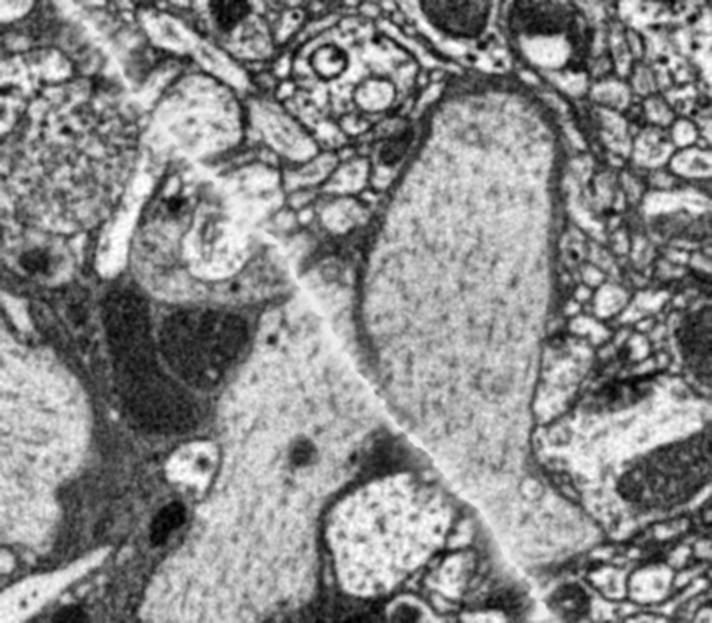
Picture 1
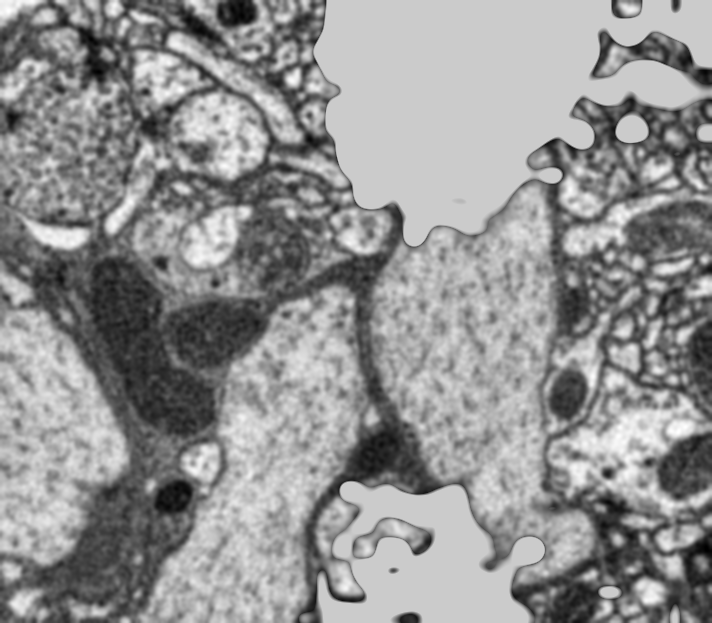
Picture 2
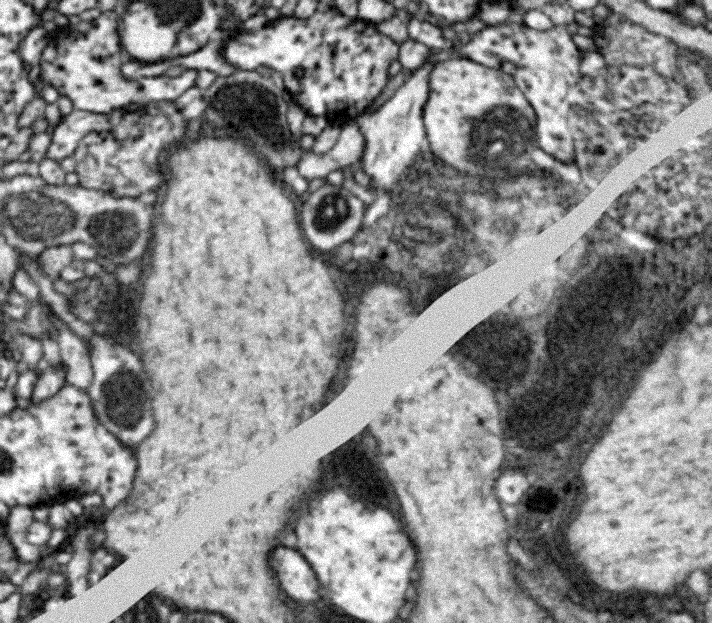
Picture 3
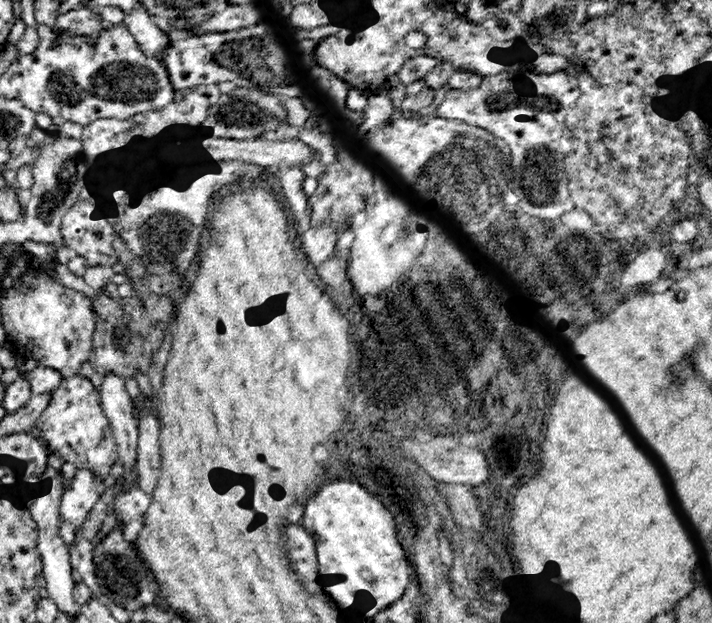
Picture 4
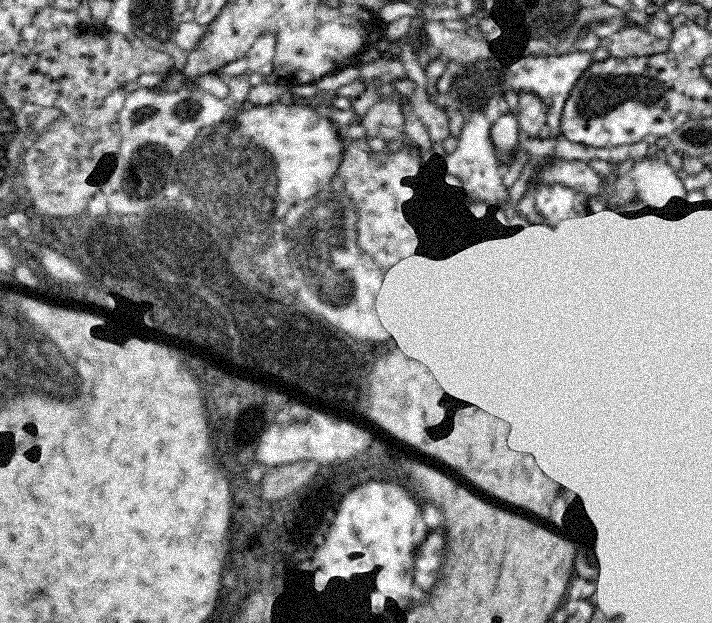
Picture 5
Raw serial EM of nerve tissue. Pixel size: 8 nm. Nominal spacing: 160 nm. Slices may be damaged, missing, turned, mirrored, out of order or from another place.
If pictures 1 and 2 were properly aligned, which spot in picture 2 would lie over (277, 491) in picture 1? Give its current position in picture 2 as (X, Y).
(271, 484)

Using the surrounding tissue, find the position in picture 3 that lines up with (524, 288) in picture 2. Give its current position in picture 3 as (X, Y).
(177, 280)

